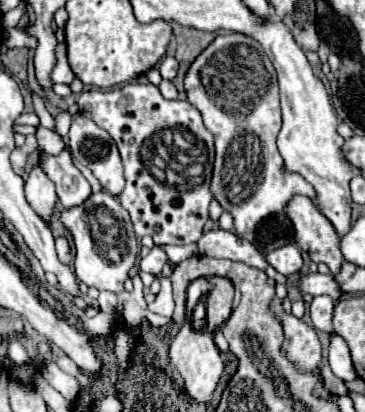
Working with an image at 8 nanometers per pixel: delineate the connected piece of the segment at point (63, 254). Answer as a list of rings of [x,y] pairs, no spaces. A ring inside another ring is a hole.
[[[57,238],[55,240],[55,246],[57,246],[57,256],[61,260],[61,264],[69,264],[71,262],[71,252],[69,252],[69,244],[65,238]]]

